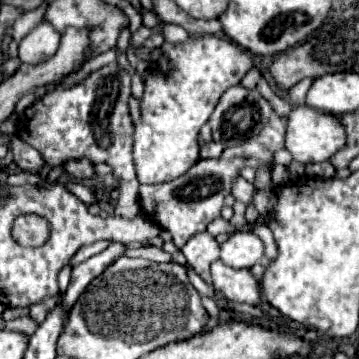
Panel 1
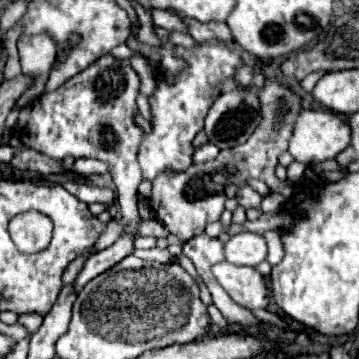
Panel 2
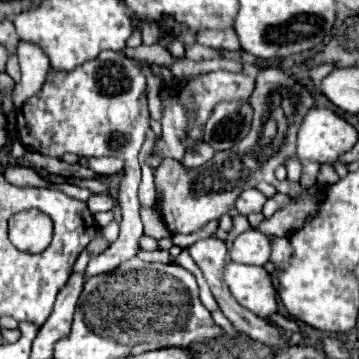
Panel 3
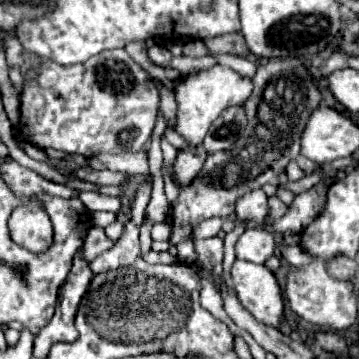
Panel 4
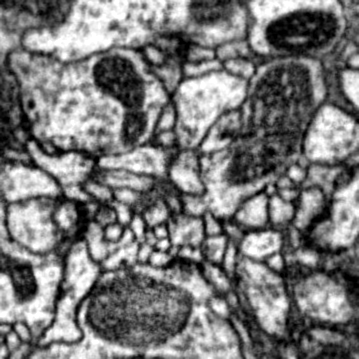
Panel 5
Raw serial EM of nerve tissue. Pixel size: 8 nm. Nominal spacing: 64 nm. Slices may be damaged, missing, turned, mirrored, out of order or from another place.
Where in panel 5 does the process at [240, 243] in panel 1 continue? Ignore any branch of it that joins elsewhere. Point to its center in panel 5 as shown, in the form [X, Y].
[257, 245]

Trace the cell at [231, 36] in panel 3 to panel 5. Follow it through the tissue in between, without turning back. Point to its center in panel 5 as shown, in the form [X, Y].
[233, 50]

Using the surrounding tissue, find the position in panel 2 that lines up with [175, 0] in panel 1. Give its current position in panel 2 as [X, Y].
[175, 0]

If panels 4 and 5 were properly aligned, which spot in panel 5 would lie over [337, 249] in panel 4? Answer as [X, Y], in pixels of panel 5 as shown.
[337, 249]

